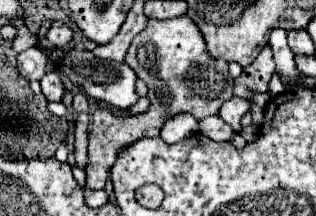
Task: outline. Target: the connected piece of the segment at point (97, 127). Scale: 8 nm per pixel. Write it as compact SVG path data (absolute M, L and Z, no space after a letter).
M176 16L168 20L148 20L148 26L132 40L126 64L134 68L136 76L146 82L148 98L152 102L150 110L130 118L116 118L102 108L98 108L92 118L92 132L88 144L88 166L86 166L86 190L102 190L108 178L108 170L116 160L118 148L140 140L144 136L158 136L166 118L188 112L198 120L218 114L220 106L228 102L234 92L234 78L228 74L228 62L214 60L206 54L204 38L198 26L188 16Z

